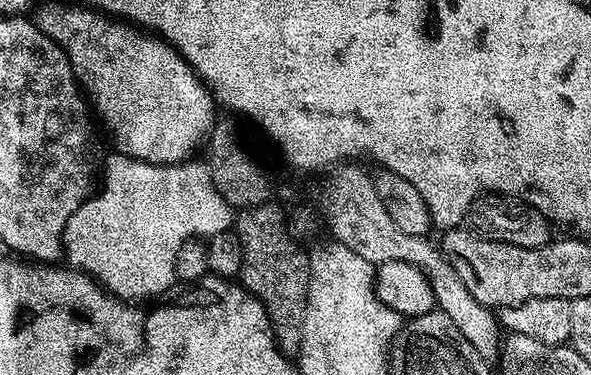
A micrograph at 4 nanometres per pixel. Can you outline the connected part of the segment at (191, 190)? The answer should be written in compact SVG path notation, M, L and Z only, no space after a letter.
M112 152L112 155L109 156L108 159L103 159L102 162L102 181L99 183L98 189L93 193L92 197L88 198L86 201L81 204L78 208L78 212L74 212L74 216L70 216L70 220L66 224L66 228L64 229L64 249L62 251L62 258L65 263L71 269L80 271L81 274L88 274L90 277L96 279L97 282L100 283L101 286L104 287L105 290L108 291L109 294L116 295L117 298L129 303L129 304L140 304L143 303L143 298L156 298L159 299L161 296L159 294L164 294L167 292L171 286L174 286L176 282L176 261L178 260L178 252L184 247L187 242L193 240L207 240L209 238L213 238L215 234L221 234L222 232L226 232L227 230L232 230L234 226L234 207L227 202L222 196L222 192L218 192L218 188L214 184L214 180L212 179L212 171L207 163L207 161L200 160L200 162L196 162L197 160L189 160L187 162L176 162L173 166L155 166L154 164L150 164L149 162L143 162L142 160L138 160L137 158L131 158L130 156L126 156L125 154L121 154L119 152Z

